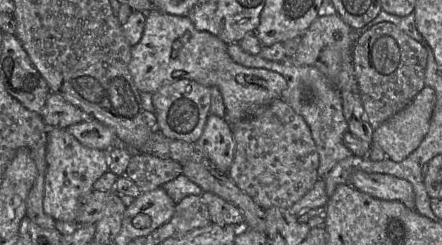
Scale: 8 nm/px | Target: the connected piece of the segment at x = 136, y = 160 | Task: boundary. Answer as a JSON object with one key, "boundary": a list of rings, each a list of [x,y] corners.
{"boundary":[[[133,152],[125,175],[142,193],[149,192],[170,182],[183,173],[182,165],[171,159]]]}

